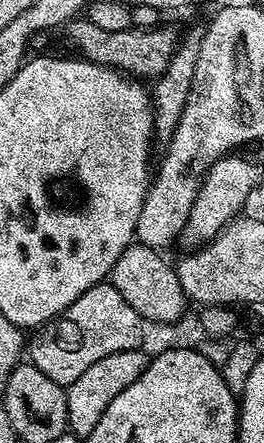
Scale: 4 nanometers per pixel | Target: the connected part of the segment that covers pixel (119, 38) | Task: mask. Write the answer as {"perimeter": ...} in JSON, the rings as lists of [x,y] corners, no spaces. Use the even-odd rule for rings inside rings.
{"perimeter":[[[77,17],[65,22],[62,31],[67,41],[82,52],[79,54],[85,60],[115,68],[138,79],[154,79],[166,69],[171,55],[177,49],[178,33],[168,27],[150,28],[154,27],[131,27],[122,32],[108,32],[85,17]]]}

